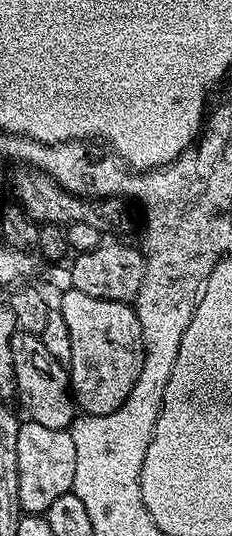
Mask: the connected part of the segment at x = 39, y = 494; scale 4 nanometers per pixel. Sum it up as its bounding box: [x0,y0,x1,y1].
[17,421,76,515]

